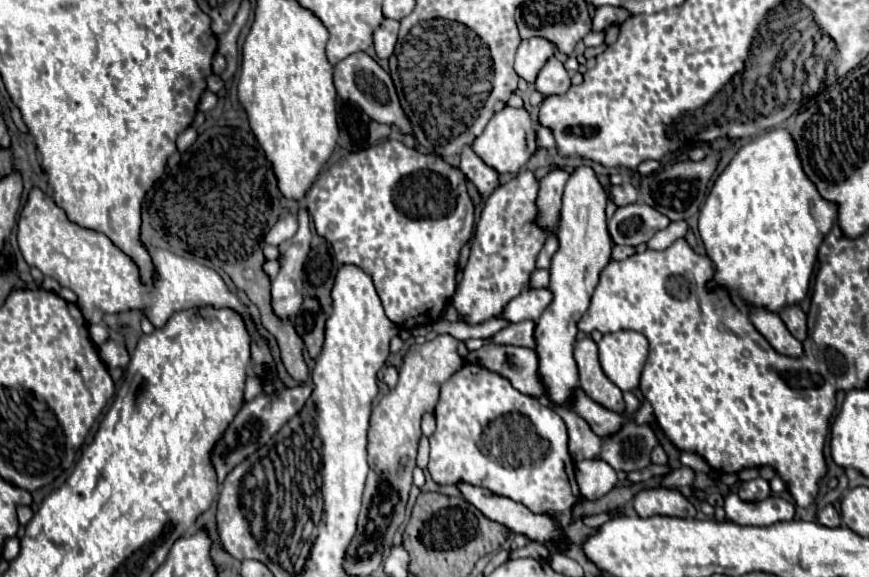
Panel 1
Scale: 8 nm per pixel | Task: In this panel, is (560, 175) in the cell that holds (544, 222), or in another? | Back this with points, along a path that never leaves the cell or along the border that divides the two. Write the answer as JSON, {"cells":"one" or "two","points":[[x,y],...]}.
{"cells":"one","points":[[543,193]]}

